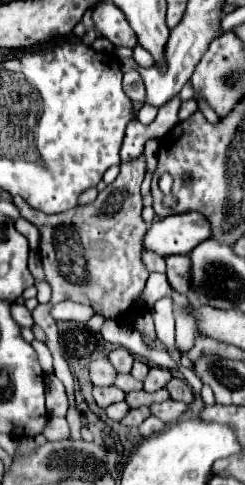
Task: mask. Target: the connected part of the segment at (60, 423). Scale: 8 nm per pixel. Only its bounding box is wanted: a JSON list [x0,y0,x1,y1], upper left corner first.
[45,418,69,440]

